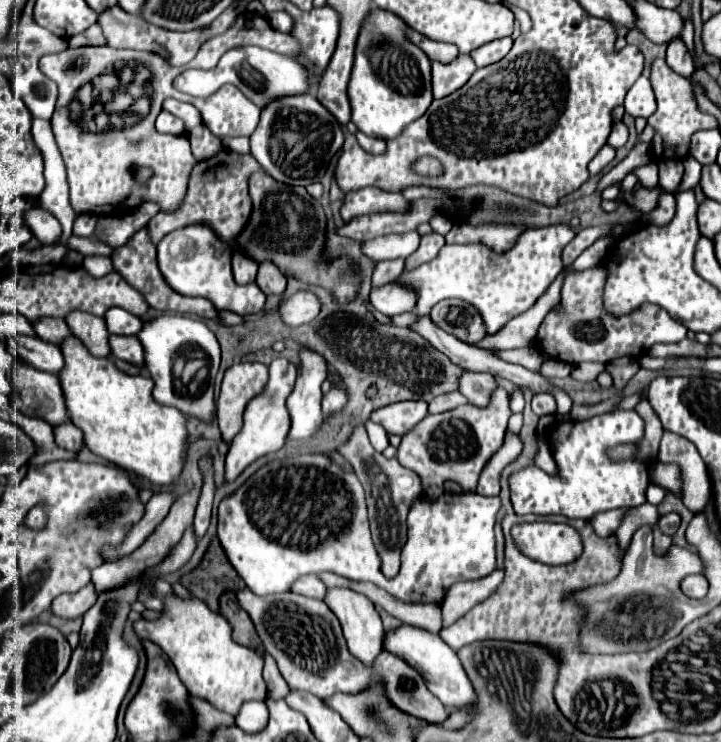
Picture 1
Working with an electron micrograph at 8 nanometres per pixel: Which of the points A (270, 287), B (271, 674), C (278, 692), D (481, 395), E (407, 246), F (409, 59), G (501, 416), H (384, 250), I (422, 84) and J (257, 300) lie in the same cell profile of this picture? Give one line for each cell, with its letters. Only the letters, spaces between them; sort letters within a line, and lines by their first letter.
A
B C
D
E H
F I
G
J

